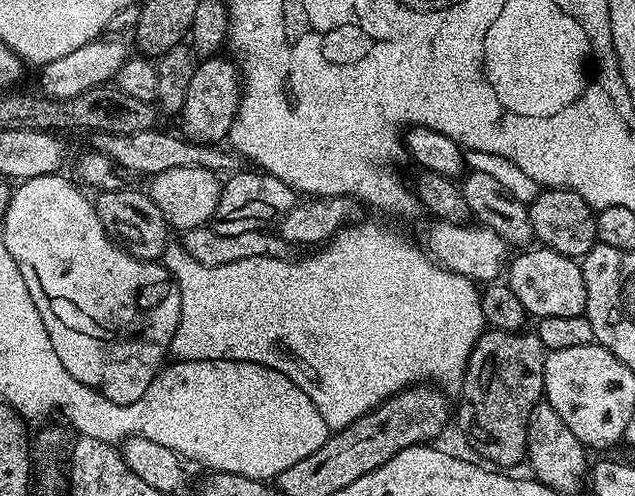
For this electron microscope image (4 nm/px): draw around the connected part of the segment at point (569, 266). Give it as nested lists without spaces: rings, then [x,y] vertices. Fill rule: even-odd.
[[[533,246],[516,254],[518,256],[514,260],[512,257],[507,264],[507,283],[511,290],[515,290],[530,317],[571,318],[585,315],[587,282],[583,282],[583,270],[574,257],[564,256],[544,246]]]

